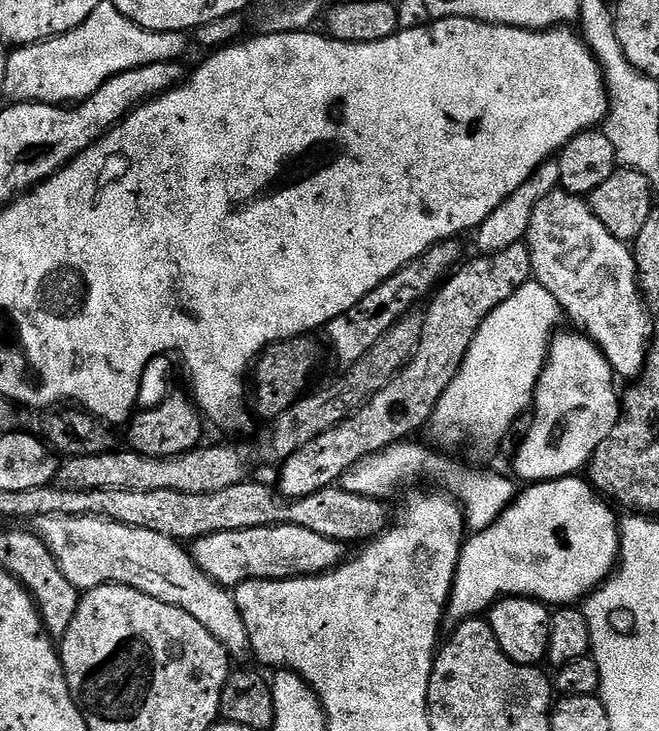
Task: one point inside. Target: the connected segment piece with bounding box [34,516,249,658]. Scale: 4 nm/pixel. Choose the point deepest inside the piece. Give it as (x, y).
(90, 552)

